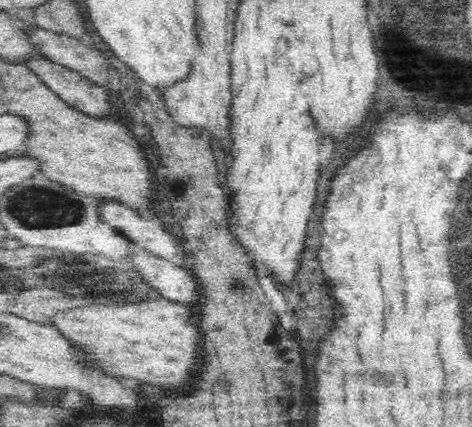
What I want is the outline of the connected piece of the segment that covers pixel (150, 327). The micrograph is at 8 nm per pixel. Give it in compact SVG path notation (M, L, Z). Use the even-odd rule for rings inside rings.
M150 296L149 299L142 298L135 302L116 302L116 303L95 303L88 305L76 306L73 308L61 309L51 317L51 324L62 334L67 343L74 345L73 349L81 353L79 361L91 367L91 369L98 369L108 376L118 378L132 379L144 382L146 385L159 386L162 392L166 390L184 389L185 383L193 377L194 362L197 362L198 340L201 338L199 329L194 324L194 307L191 304L181 304L180 302L173 302L162 296Z

